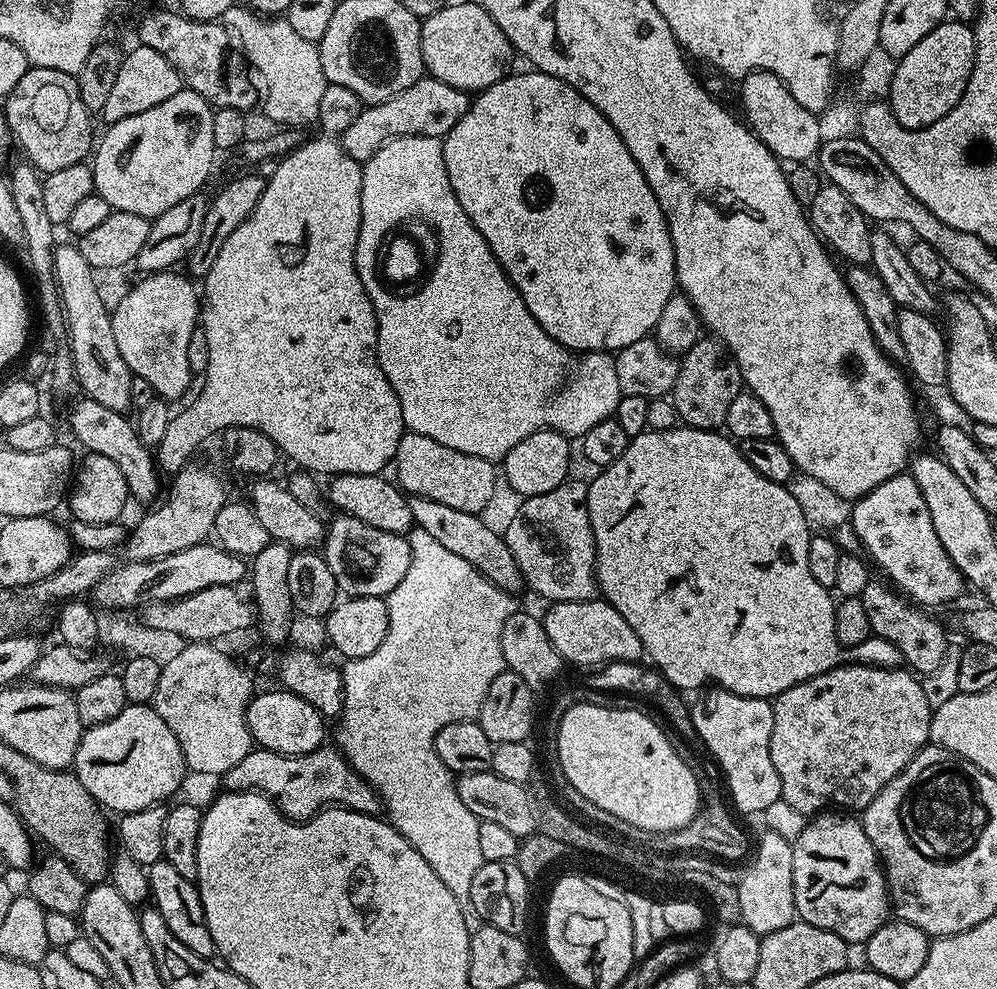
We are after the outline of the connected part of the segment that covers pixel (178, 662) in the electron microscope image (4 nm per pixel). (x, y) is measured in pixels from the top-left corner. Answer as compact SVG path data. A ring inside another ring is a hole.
M188 642L183 645L181 652L176 652L167 661L163 661L160 677L158 678L158 690L154 690L154 698L151 707L156 709L156 713L162 718L162 722L166 722L166 726L170 726L170 730L174 734L174 738L178 738L178 746L184 755L184 762L189 773L201 772L204 776L223 777L226 770L230 770L230 766L238 766L238 762L242 762L242 758L246 758L246 754L250 754L254 747L254 741L250 730L248 729L248 703L252 701L254 695L254 687L252 688L252 676L235 660L212 642Z

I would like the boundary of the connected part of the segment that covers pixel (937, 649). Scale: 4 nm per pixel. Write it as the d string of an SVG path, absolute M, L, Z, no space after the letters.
M869 579L866 590L862 590L859 596L862 606L866 609L866 619L872 627L872 635L886 638L886 642L894 642L894 646L898 646L903 663L913 673L938 671L948 656L948 636L944 633L943 626L934 617L927 616L923 607L905 598L883 579L880 580Z

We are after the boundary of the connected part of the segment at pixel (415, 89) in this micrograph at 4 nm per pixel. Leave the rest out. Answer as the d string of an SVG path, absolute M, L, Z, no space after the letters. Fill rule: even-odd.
M421 78L418 82L414 82L414 86L402 90L402 94L386 102L361 107L358 118L354 118L354 122L347 125L342 133L344 149L350 154L350 158L363 162L369 160L382 145L403 136L443 138L468 113L469 103L469 93L462 89L450 86L441 80Z

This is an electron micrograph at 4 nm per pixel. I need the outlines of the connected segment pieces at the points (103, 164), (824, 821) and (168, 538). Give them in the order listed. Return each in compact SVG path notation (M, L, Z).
M181 90L174 94L174 98L166 98L166 102L158 102L158 106L153 106L142 114L134 114L134 118L122 118L122 122L107 125L103 129L104 137L101 140L99 137L90 160L95 195L106 198L106 202L117 212L155 218L170 210L170 206L178 206L182 198L190 198L201 191L218 155L214 142L213 111L212 105L206 103L198 94Z
M820 814L805 823L808 825L797 834L796 840L794 836L791 841L794 858L792 881L796 915L803 923L830 930L838 934L838 938L847 940L849 945L860 946L889 919L890 897L880 857L876 855L870 838L866 838L863 823L848 816L851 815Z
M196 463L185 464L171 477L172 489L169 490L168 497L166 492L163 499L148 510L153 512L146 513L137 522L136 529L132 528L127 533L127 540L122 545L125 561L153 560L166 554L178 554L190 546L205 543L212 536L214 518L218 518L218 510L222 510L226 502L224 484L214 469Z

